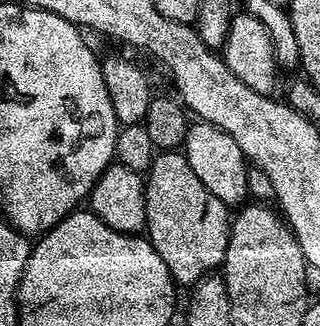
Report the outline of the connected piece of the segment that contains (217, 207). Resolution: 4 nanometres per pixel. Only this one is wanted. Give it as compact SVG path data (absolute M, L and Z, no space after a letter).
M158 151L153 157L145 182L145 228L147 239L153 243L159 258L167 262L167 270L173 275L178 285L192 286L203 277L220 269L225 263L227 246L229 245L229 226L231 223L230 209L199 178L195 170L191 170L191 162L187 162L184 151Z

